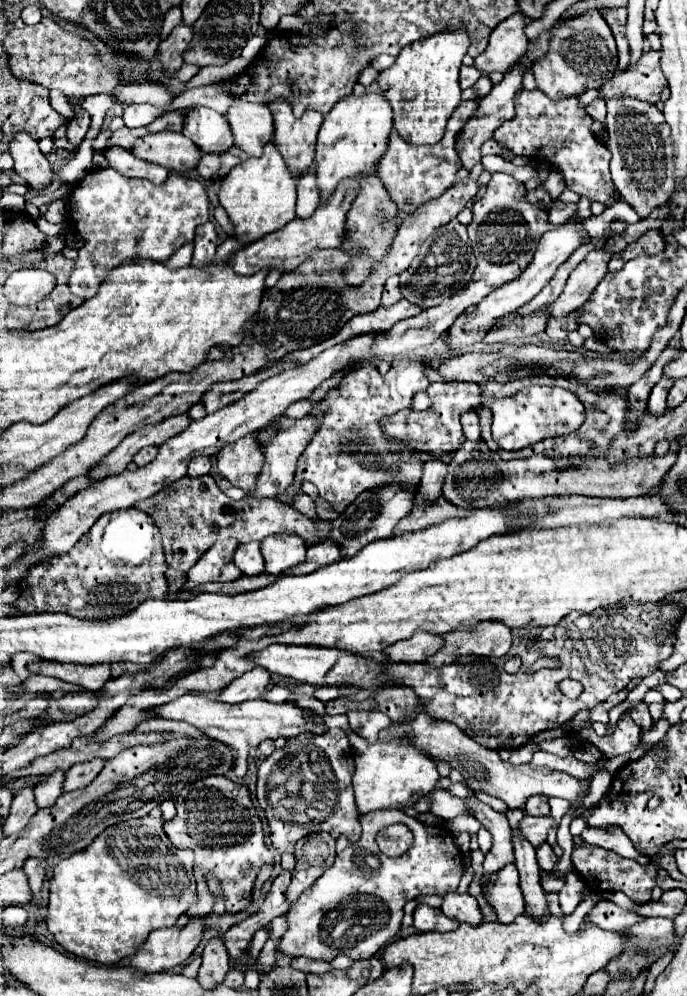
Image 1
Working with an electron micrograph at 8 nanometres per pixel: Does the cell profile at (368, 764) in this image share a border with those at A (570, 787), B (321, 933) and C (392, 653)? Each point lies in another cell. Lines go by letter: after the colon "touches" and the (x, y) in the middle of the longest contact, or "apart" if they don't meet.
A: touches (429, 756)
B: touches (372, 811)
C: apart

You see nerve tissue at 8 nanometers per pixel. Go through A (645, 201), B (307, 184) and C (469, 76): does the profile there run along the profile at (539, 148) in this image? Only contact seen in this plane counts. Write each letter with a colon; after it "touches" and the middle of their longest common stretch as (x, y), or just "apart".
A: touches (610, 172)
B: apart
C: apart

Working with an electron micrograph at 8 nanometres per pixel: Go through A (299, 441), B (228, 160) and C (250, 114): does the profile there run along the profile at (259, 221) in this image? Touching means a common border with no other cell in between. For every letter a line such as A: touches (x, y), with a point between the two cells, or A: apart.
A: apart
B: touches (231, 169)
C: touches (262, 150)

